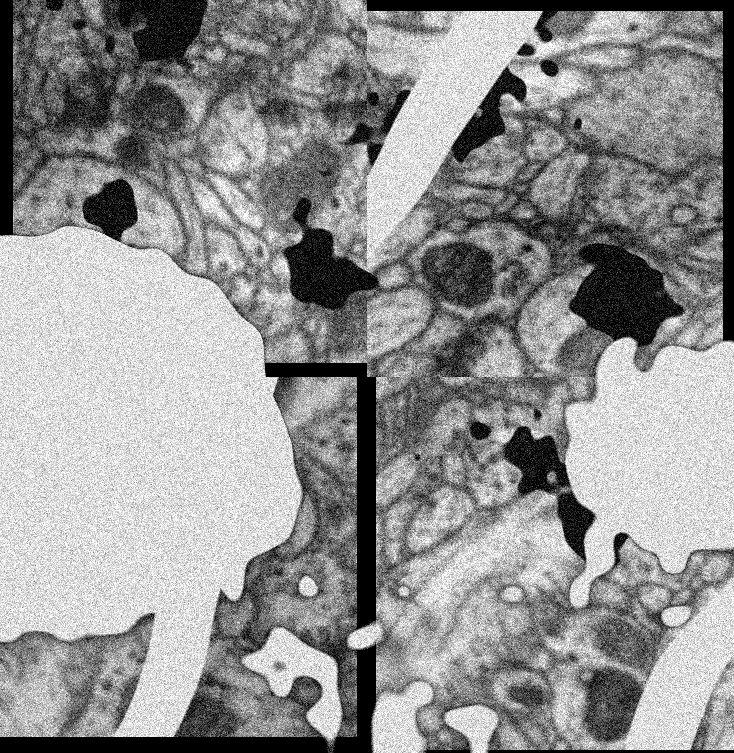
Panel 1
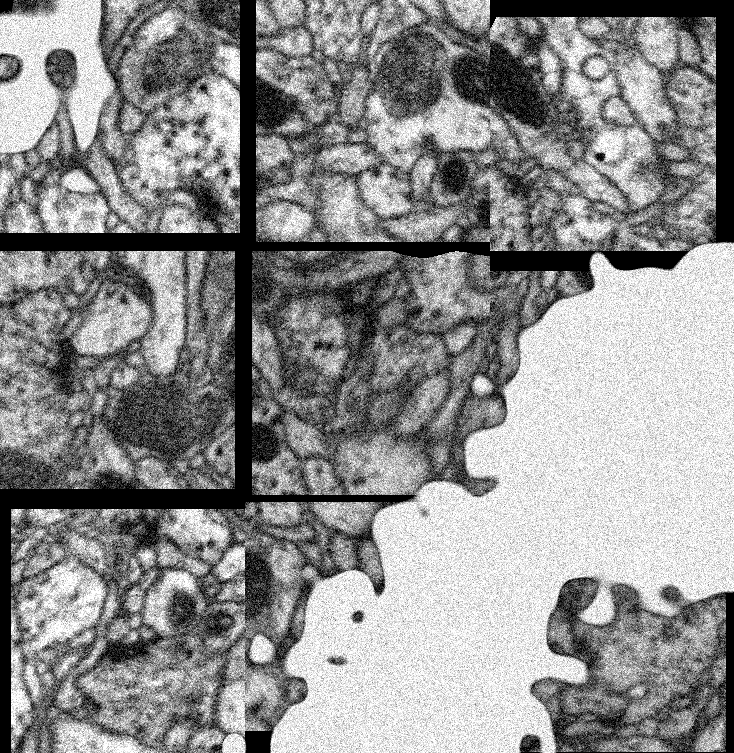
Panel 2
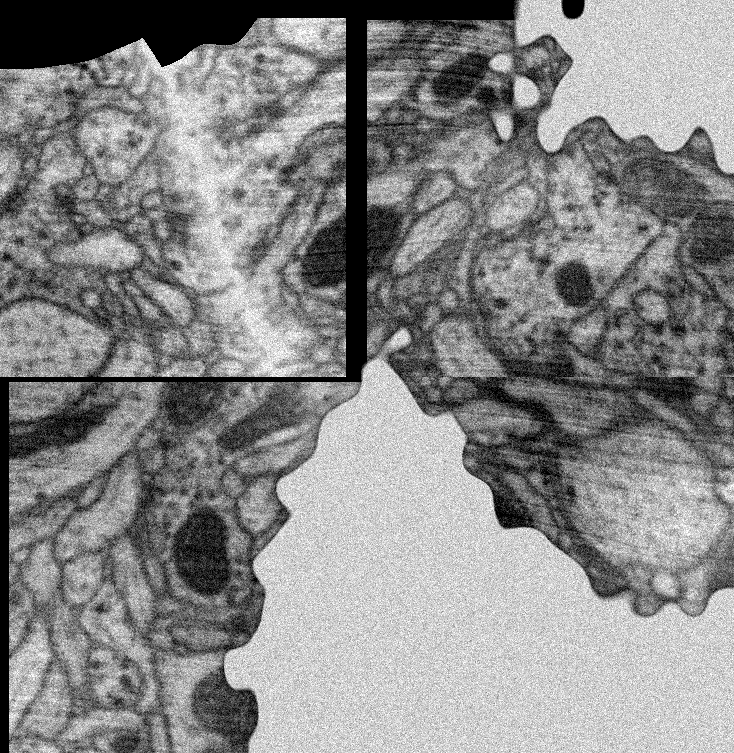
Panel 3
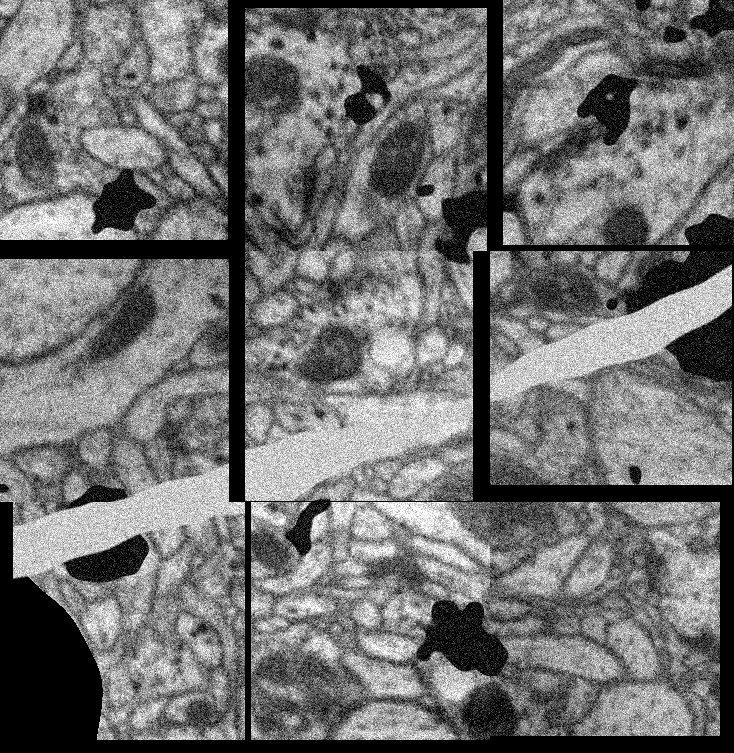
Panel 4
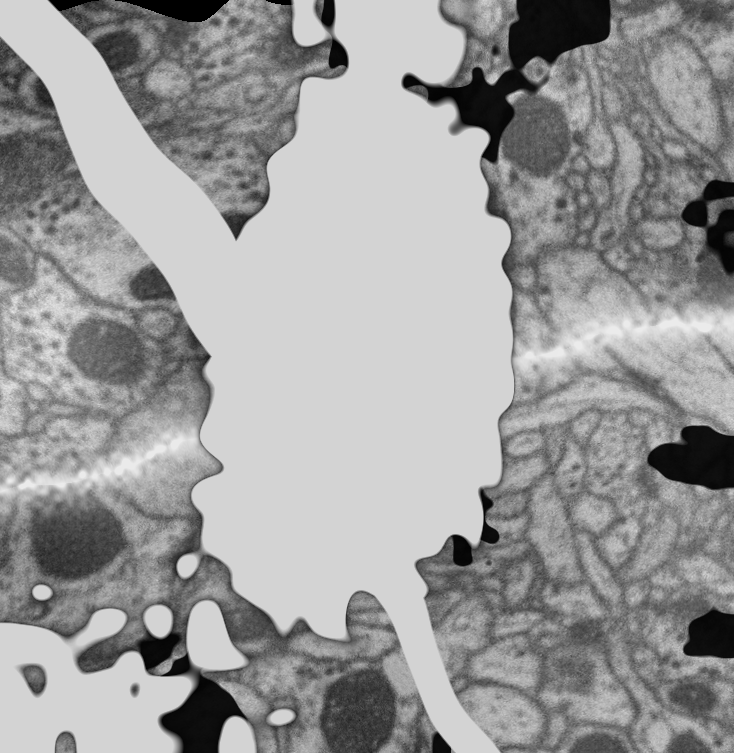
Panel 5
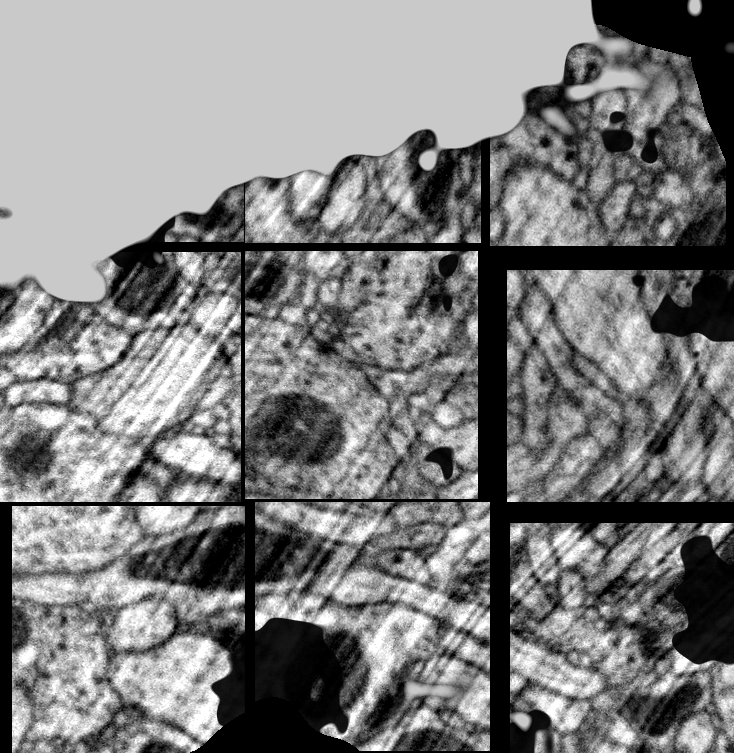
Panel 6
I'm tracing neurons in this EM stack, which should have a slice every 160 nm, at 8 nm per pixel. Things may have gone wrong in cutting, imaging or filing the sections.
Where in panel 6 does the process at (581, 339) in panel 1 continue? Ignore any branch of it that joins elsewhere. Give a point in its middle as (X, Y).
(190, 683)

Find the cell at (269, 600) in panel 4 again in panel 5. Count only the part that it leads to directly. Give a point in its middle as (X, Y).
(653, 550)

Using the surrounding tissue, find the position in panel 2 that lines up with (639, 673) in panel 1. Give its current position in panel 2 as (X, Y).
(446, 44)

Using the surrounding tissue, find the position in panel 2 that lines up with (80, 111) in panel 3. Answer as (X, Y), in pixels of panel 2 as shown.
(15, 623)

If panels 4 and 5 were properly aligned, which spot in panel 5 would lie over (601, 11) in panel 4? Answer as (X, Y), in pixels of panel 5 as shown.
(258, 53)

